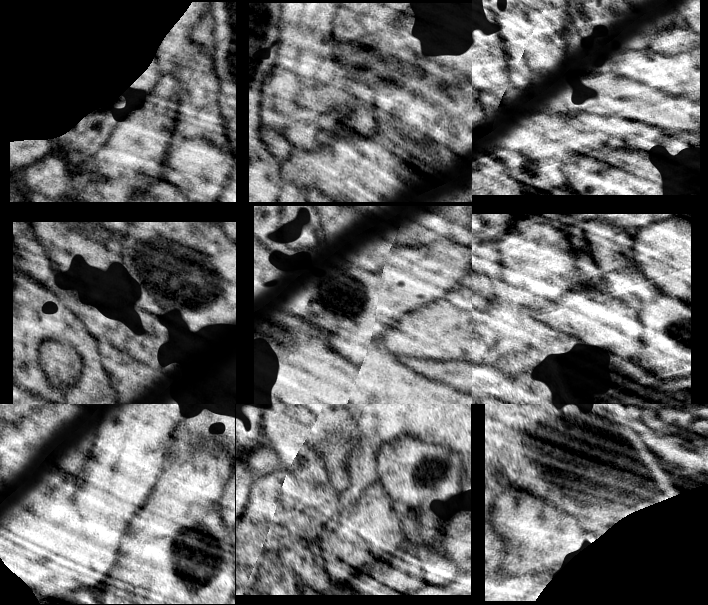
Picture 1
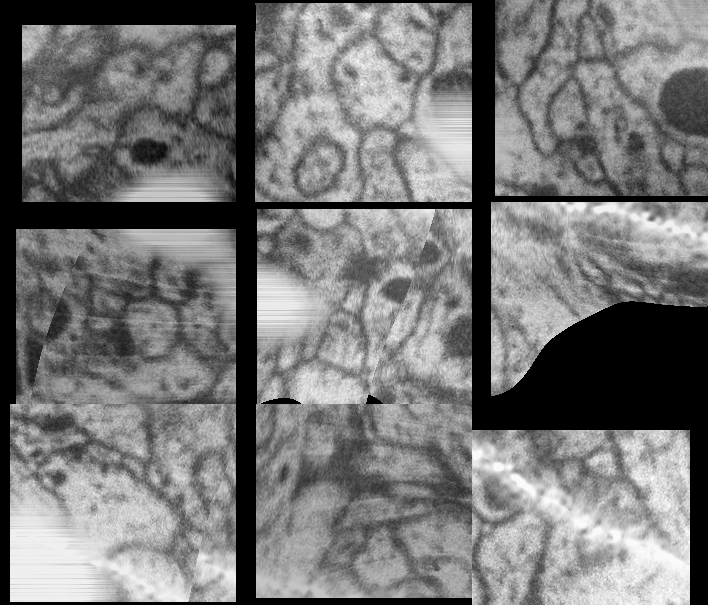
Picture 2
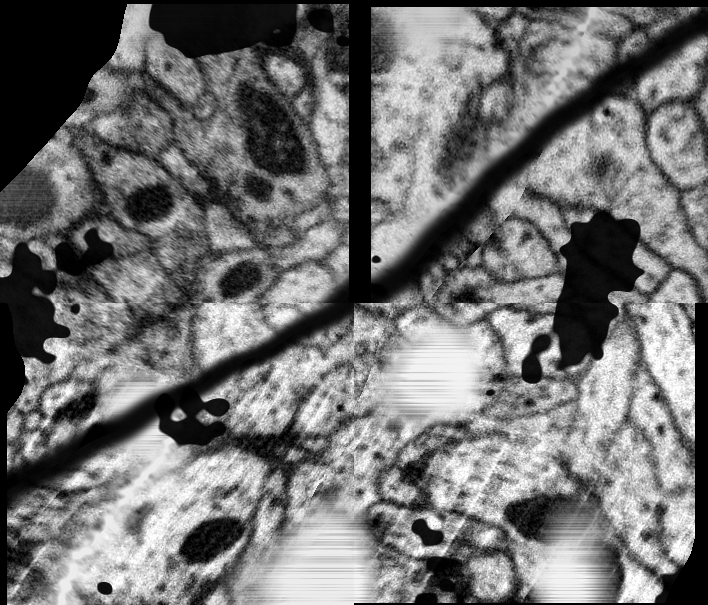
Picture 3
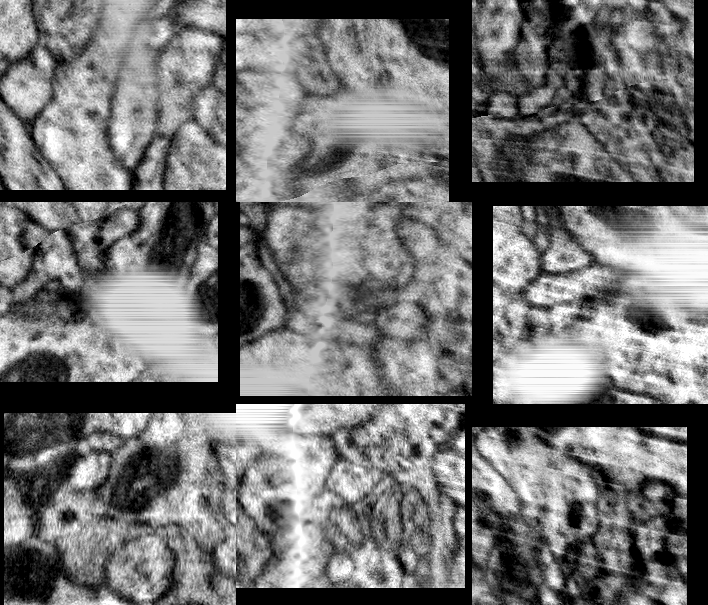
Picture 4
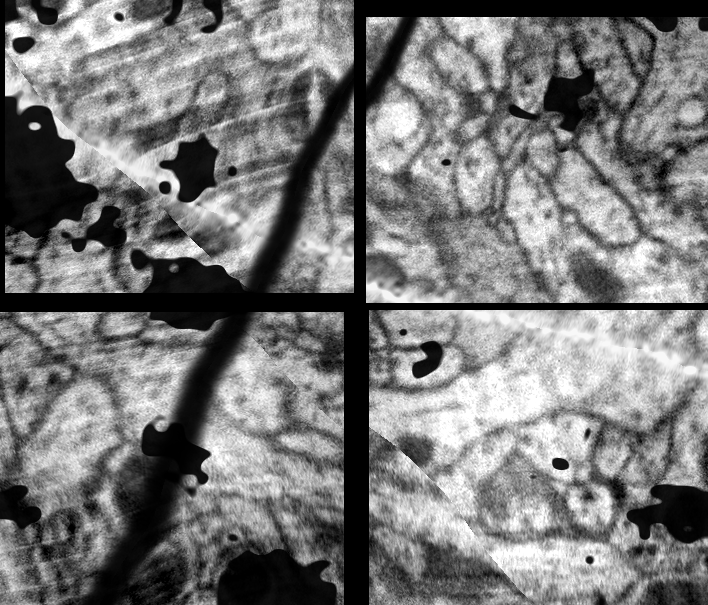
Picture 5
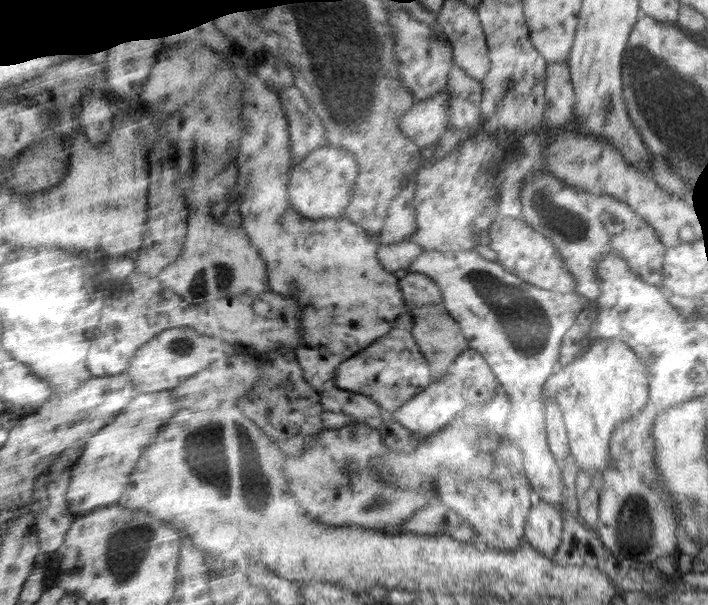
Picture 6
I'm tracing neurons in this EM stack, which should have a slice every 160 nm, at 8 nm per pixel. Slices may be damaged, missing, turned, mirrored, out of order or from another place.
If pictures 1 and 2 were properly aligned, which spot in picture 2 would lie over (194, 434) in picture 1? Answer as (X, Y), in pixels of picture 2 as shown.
(635, 598)

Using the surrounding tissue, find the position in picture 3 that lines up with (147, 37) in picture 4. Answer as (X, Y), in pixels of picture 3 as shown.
(656, 268)

